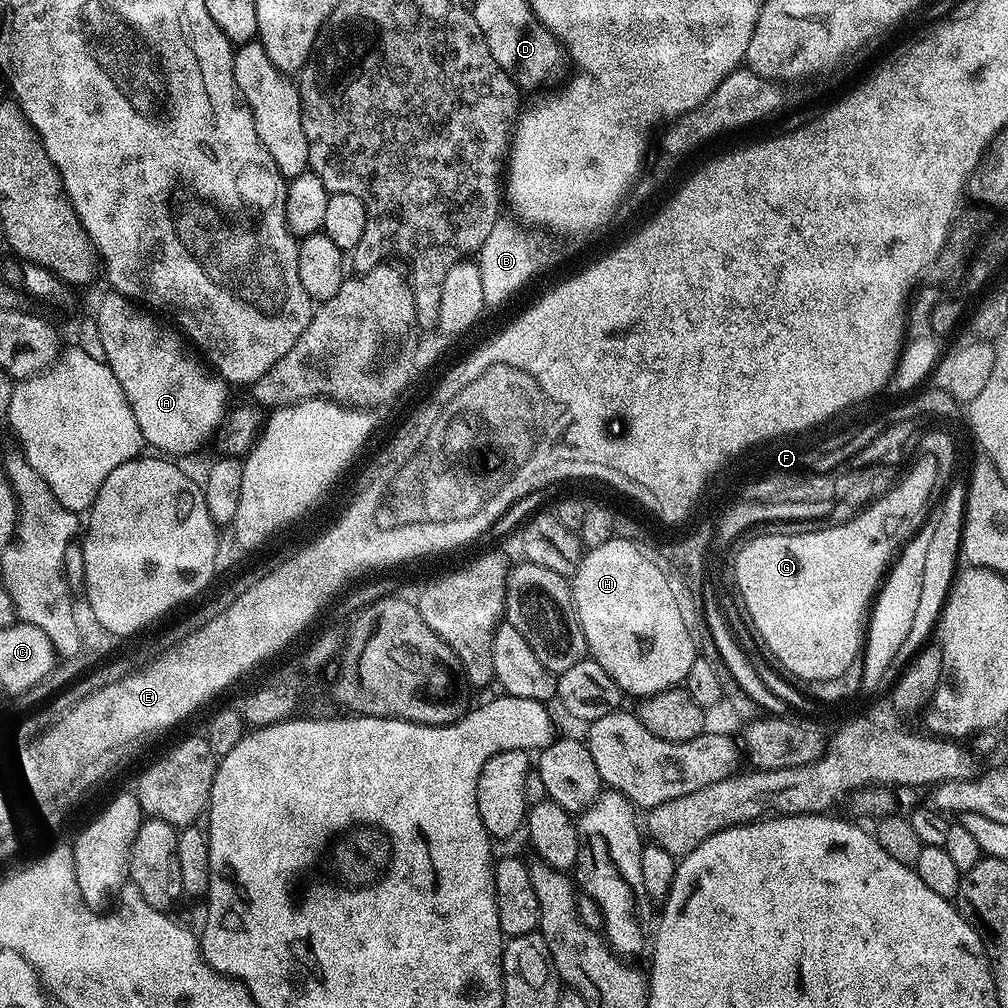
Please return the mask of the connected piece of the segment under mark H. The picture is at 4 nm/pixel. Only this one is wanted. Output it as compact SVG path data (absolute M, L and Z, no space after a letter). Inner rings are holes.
M614 538L602 546L587 549L575 576L571 577L570 587L576 617L588 643L587 655L614 678L621 693L643 698L683 685L697 654L672 597L673 585L668 585L663 570L635 547L631 540Z

